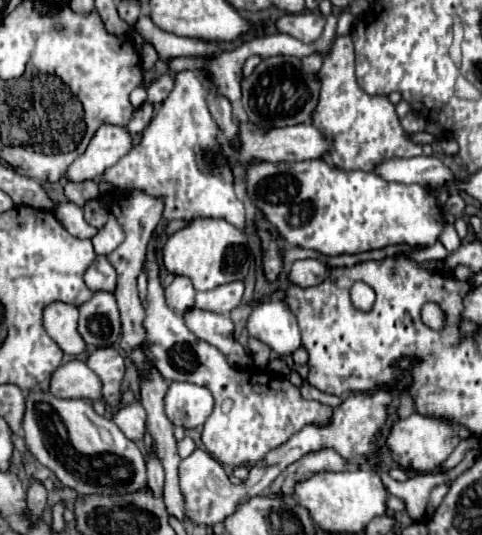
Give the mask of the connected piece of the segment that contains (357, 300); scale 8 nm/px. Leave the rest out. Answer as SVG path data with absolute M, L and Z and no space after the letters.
M356 283L352 287L352 301L354 301L354 307L358 311L370 311L374 301L376 301L376 293L366 283Z

